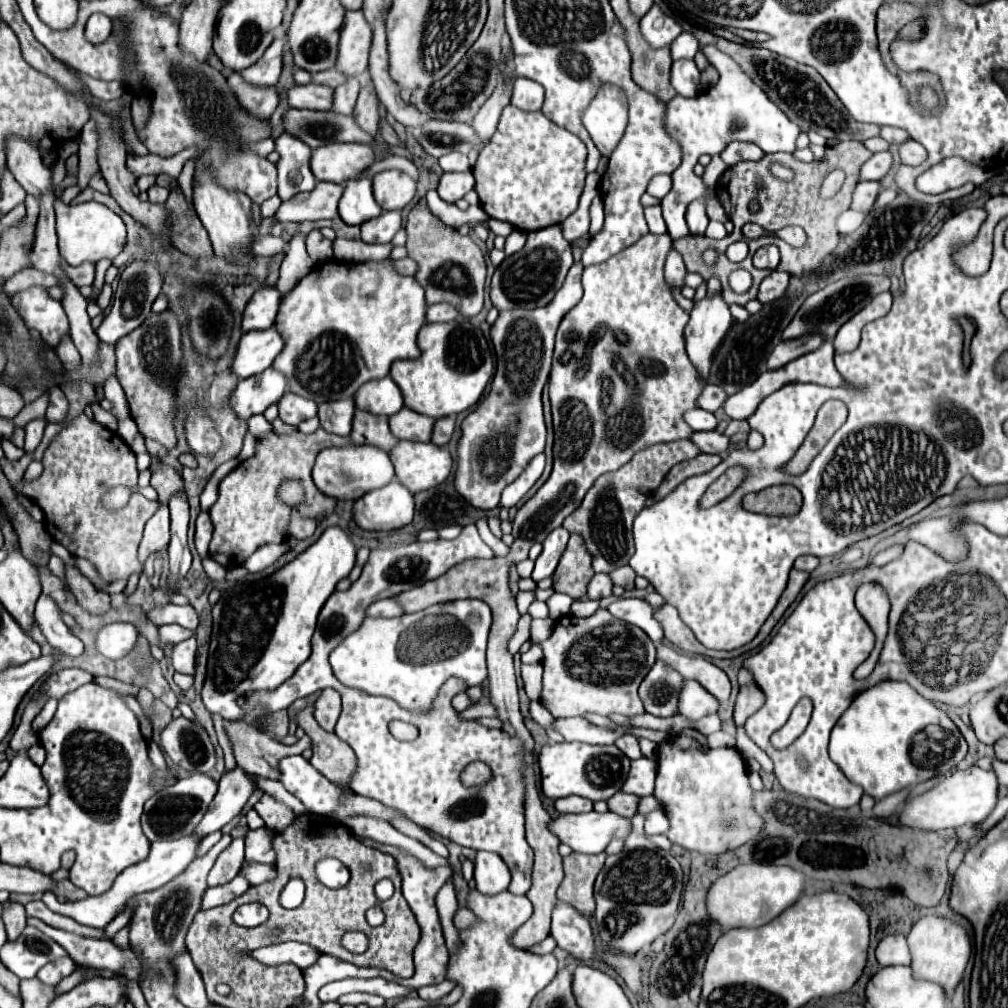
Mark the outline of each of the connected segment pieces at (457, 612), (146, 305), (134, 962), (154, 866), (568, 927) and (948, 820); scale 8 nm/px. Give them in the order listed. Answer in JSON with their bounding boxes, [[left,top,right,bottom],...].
[[330,599,492,709],[96,261,162,343],[28,917,144,983],[42,837,198,927],[552,899,594,961],[900,765,998,831]]

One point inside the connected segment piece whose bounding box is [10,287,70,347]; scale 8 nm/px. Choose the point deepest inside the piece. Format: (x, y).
(38, 310)

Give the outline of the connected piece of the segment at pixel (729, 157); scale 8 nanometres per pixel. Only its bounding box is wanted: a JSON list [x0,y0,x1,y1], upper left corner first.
[720,143,764,167]

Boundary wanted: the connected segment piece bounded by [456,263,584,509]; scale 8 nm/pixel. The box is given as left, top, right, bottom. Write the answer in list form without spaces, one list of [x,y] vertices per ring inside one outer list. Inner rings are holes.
[[[574,263],[570,267],[564,285],[558,289],[558,293],[546,307],[532,311],[514,309],[510,313],[500,313],[500,317],[492,325],[490,335],[498,357],[496,375],[492,379],[490,393],[462,421],[462,435],[472,435],[472,471],[468,471],[466,475],[462,475],[460,471],[456,475],[456,489],[470,505],[478,509],[496,509],[502,489],[520,477],[520,473],[530,465],[534,455],[544,451],[546,425],[542,415],[542,389],[550,375],[556,329],[562,317],[582,299],[582,269],[582,263]],[[520,397],[524,397],[524,403],[520,403]]]

